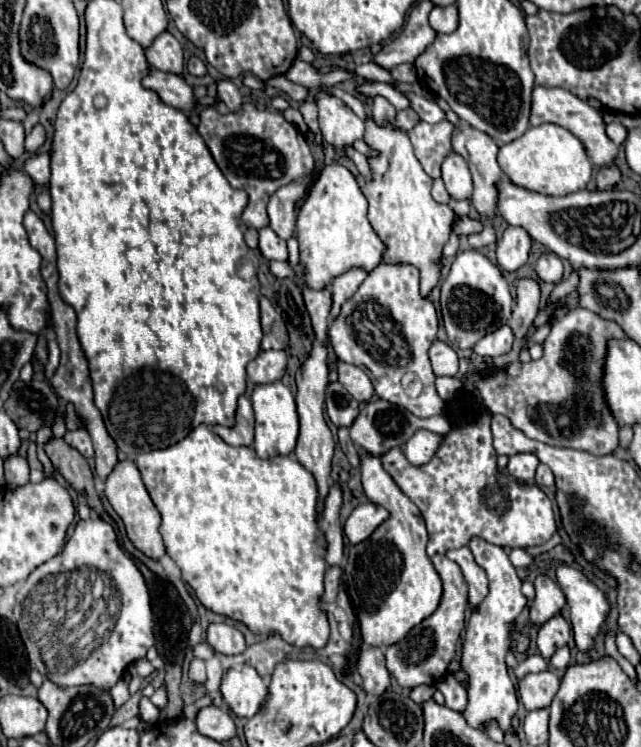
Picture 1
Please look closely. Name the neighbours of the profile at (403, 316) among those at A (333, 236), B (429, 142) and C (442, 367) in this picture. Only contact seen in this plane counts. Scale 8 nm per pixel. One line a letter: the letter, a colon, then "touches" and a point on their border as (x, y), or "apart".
A: touches (376, 267)
B: apart
C: touches (429, 359)

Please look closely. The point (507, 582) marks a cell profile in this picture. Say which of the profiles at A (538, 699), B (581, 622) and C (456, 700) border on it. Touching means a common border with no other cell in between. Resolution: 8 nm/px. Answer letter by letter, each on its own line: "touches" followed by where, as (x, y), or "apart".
A: touches (517, 690)
B: apart
C: touches (466, 698)

